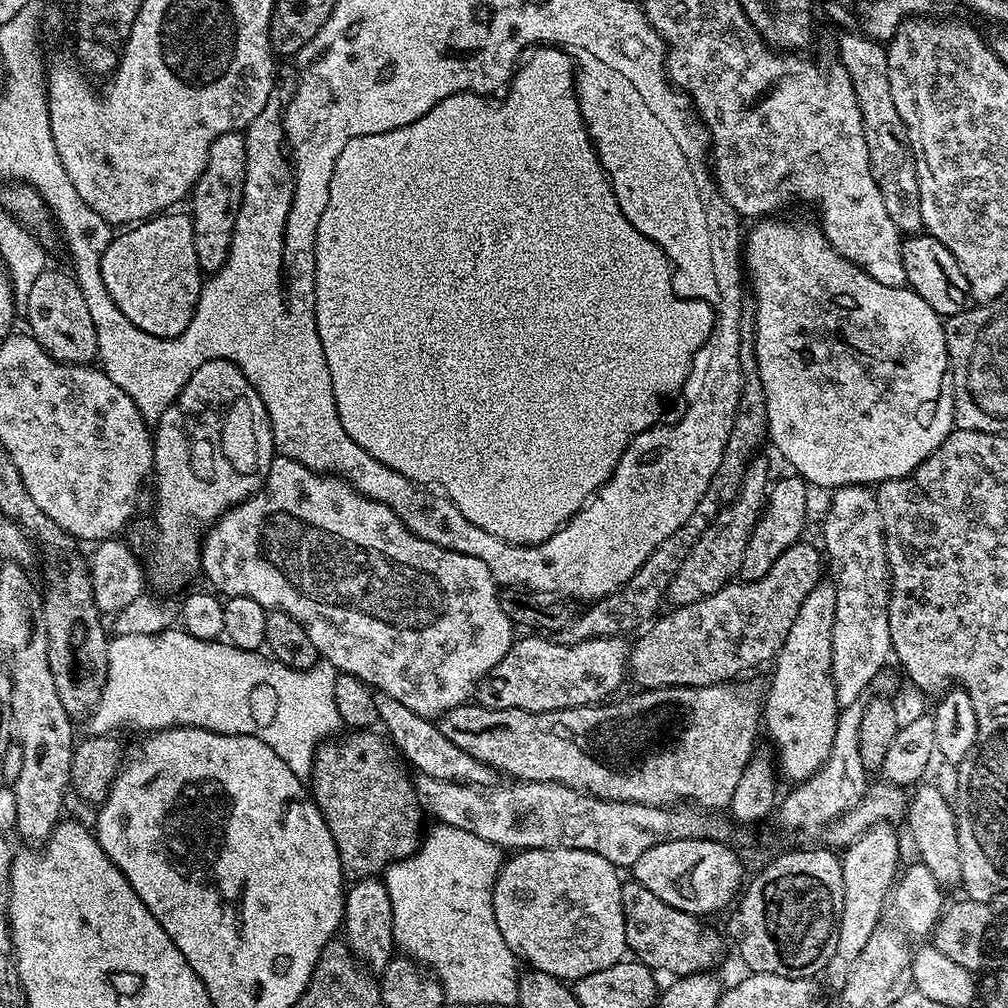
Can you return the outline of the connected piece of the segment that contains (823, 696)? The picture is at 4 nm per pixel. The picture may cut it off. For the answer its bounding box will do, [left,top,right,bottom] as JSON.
[762,578,838,782]

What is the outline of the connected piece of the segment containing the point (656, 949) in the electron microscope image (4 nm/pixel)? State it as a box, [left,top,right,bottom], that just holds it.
[622,878,724,977]

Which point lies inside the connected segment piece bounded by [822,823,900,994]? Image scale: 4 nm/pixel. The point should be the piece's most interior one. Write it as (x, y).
(869, 873)

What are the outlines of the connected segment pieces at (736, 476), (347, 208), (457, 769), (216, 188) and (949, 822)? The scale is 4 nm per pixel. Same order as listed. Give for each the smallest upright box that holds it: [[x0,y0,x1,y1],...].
[[694,302,768,524],[316,46,716,546],[375,692,497,789],[190,132,246,274],[906,782,962,890]]

